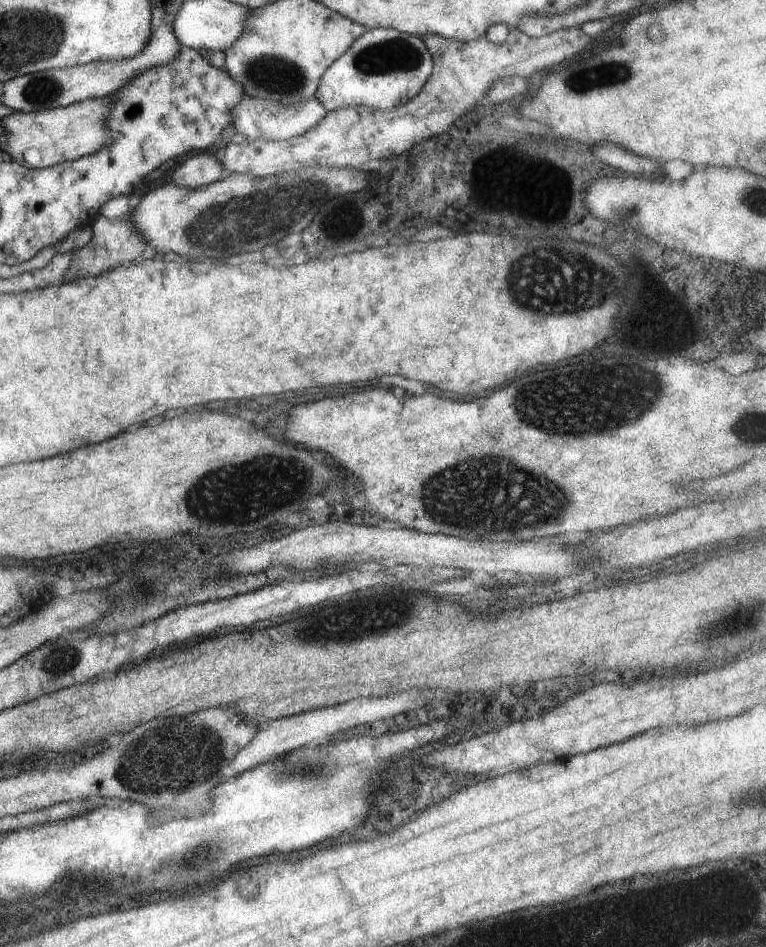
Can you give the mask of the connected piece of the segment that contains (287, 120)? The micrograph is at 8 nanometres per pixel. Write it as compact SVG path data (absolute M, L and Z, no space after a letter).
M245 96L236 105L233 105L232 109L229 109L228 115L232 117L232 124L225 128L225 132L228 132L227 138L230 136L230 131L234 129L237 134L242 134L249 139L282 141L303 134L308 128L316 125L316 122L321 120L325 113L326 109L315 100L314 96L290 105Z

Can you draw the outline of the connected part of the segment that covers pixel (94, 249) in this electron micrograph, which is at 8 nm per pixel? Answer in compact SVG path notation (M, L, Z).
M129 210L125 215L113 220L97 215L90 227L92 228L90 241L81 249L71 250L72 258L68 269L65 271L64 280L67 280L67 276L79 276L79 274L97 275L101 271L129 264L143 252L143 248L146 246L145 241L132 225Z

